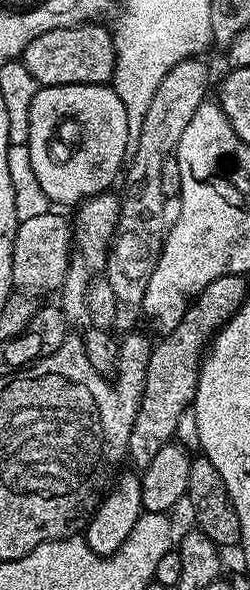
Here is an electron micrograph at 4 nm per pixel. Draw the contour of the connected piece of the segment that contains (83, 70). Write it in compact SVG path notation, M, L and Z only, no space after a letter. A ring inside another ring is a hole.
M86 23L66 29L47 31L33 39L25 48L23 62L27 71L37 80L38 86L46 85L109 85L113 79L116 65L116 53L113 46L113 34L101 23Z

